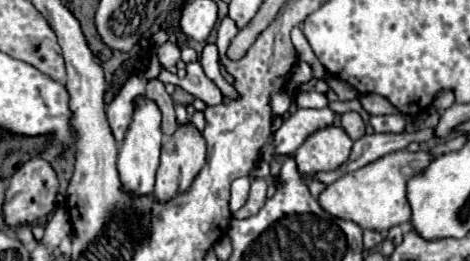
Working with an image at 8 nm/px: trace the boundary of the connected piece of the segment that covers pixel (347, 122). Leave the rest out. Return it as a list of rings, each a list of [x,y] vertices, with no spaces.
[[[347,112],[341,116],[341,126],[351,136],[351,140],[359,140],[365,136],[365,122],[357,112]]]

